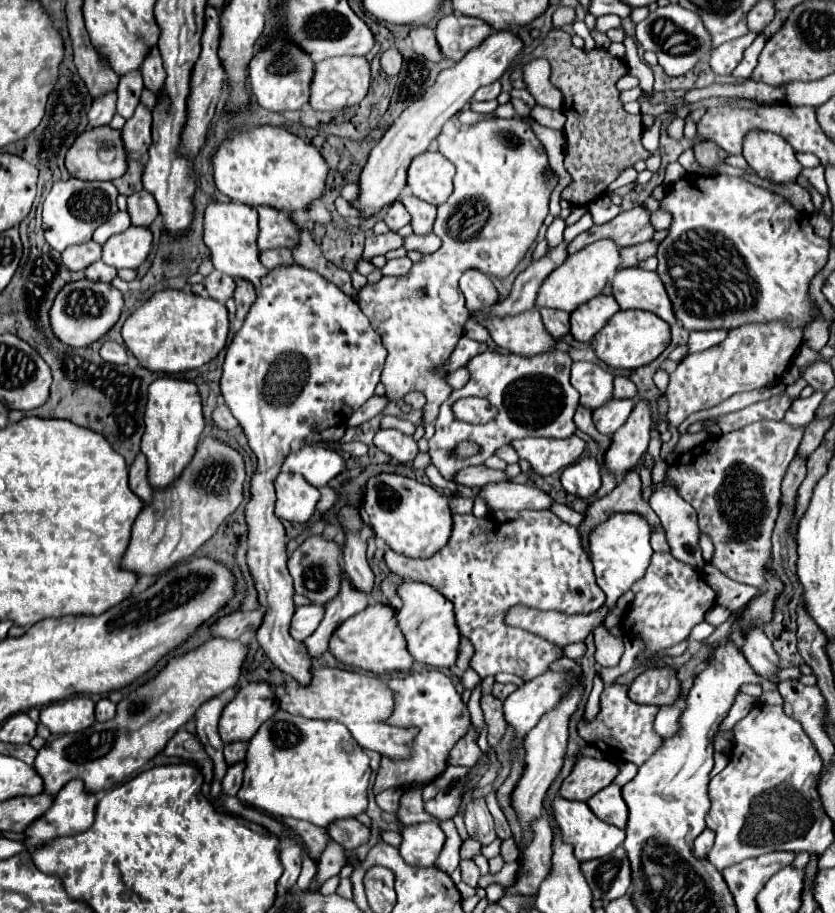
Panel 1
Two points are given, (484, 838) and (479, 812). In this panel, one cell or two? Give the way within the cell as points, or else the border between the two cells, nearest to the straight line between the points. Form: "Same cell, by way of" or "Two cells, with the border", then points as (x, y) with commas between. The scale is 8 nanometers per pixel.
Same cell, by way of (483, 838)

